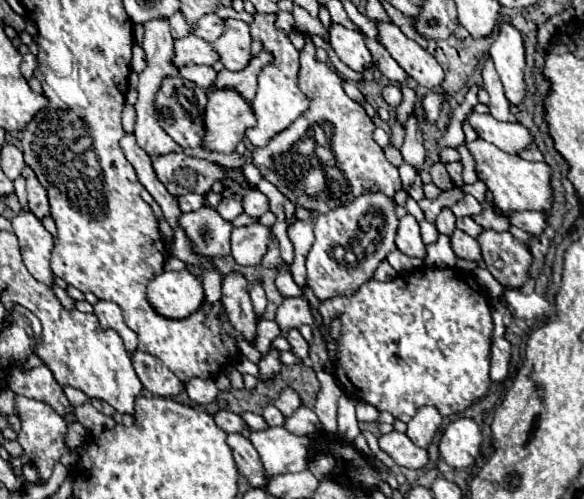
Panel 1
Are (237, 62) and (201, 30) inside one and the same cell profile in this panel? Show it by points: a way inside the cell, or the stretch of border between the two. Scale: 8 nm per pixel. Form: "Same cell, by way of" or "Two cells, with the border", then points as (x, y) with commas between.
Two cells, with the border (212, 43), (214, 43), (227, 30), (225, 20)

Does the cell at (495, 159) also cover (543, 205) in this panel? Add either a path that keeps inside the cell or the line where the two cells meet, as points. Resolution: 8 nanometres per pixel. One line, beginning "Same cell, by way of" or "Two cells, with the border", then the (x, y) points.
Same cell, by way of (498, 167), (514, 171)

